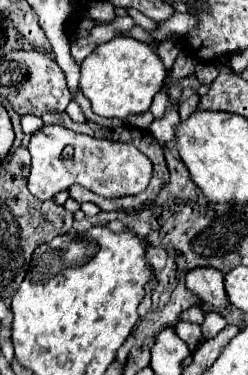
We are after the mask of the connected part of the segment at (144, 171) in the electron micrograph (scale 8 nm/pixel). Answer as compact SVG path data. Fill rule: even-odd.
M44 126L34 132L28 142L28 152L32 156L28 190L38 200L50 200L56 192L70 188L72 184L80 184L104 198L118 198L126 194L142 192L152 176L152 162L134 146L114 140L100 140L86 134L76 134L62 126ZM70 144L74 146L72 158L62 158L62 148Z

